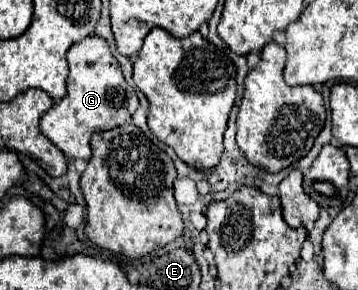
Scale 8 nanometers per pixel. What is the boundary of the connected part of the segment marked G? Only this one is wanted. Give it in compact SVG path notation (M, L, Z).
M91 35L75 43L67 51L67 61L69 61L67 95L41 117L41 133L53 145L57 145L69 159L89 161L91 135L95 131L115 129L127 123L133 111L139 107L139 99L135 95L135 89L125 81L121 65L111 55L109 45L103 37Z

